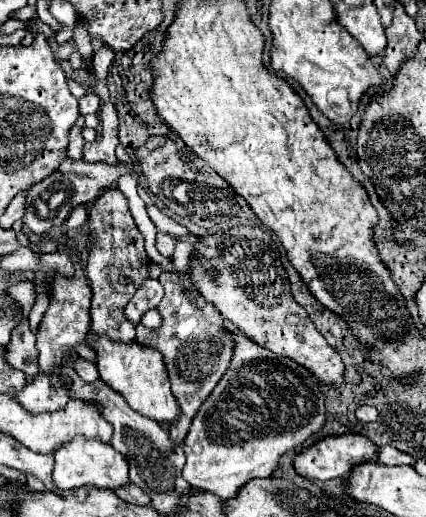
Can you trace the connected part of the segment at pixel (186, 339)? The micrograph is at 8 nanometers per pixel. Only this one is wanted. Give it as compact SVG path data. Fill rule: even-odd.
M192 256L190 266L186 272L162 272L160 282L164 286L164 298L158 304L158 312L162 316L162 324L156 330L146 328L144 324L136 324L136 342L140 346L158 350L164 358L170 382L172 382L172 392L182 408L180 422L176 428L170 430L170 436L174 442L182 442L192 418L196 416L200 404L208 398L208 394L214 390L214 386L220 382L224 376L230 360L232 360L232 350L234 350L234 340L232 334L226 330L222 314L208 302L204 302L202 294L196 290L192 282L192 270L202 268L206 274L214 276L214 268L208 260Z

